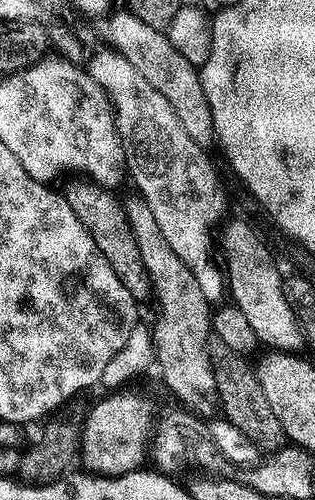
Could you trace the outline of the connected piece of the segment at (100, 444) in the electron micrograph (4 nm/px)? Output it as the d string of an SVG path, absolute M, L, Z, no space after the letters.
M112 392L104 396L108 398L94 403L92 411L82 421L78 458L81 463L84 461L85 471L97 476L117 478L129 474L131 470L141 469L146 462L146 443L150 438L147 430L153 429L154 418L152 422L146 399L124 393Z

